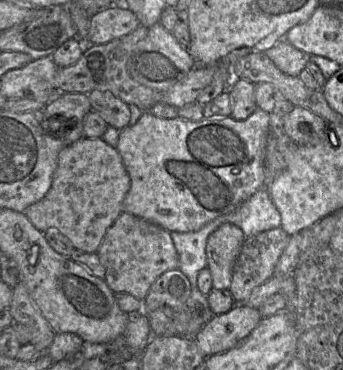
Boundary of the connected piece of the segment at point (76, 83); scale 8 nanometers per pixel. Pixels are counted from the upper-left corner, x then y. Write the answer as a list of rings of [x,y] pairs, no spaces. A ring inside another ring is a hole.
[[[139,26],[130,34],[106,44],[85,46],[84,52],[73,65],[59,68],[54,78],[54,88],[59,92],[84,93],[92,90],[108,91],[127,105],[134,104],[142,111],[150,111],[160,103],[160,93],[135,81],[129,74],[127,62],[137,44],[148,34],[148,27]]]

